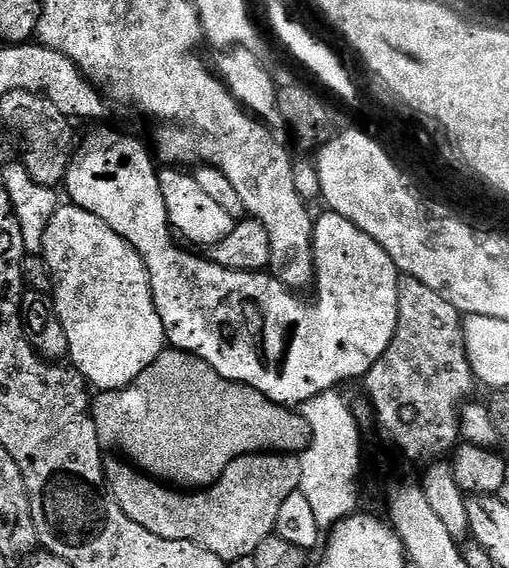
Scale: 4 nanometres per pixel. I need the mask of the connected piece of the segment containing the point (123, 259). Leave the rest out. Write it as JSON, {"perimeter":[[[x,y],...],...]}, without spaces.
{"perimeter":[[[73,203],[59,204],[52,215],[48,231],[44,231],[41,256],[45,257],[54,276],[52,296],[64,335],[68,335],[69,364],[95,390],[123,389],[125,385],[130,385],[132,379],[152,364],[168,345],[164,323],[160,323],[160,315],[152,299],[150,276],[144,259],[140,259],[138,252],[127,241],[120,239],[120,235],[116,235],[104,219],[96,219],[92,211],[84,211]]]}

